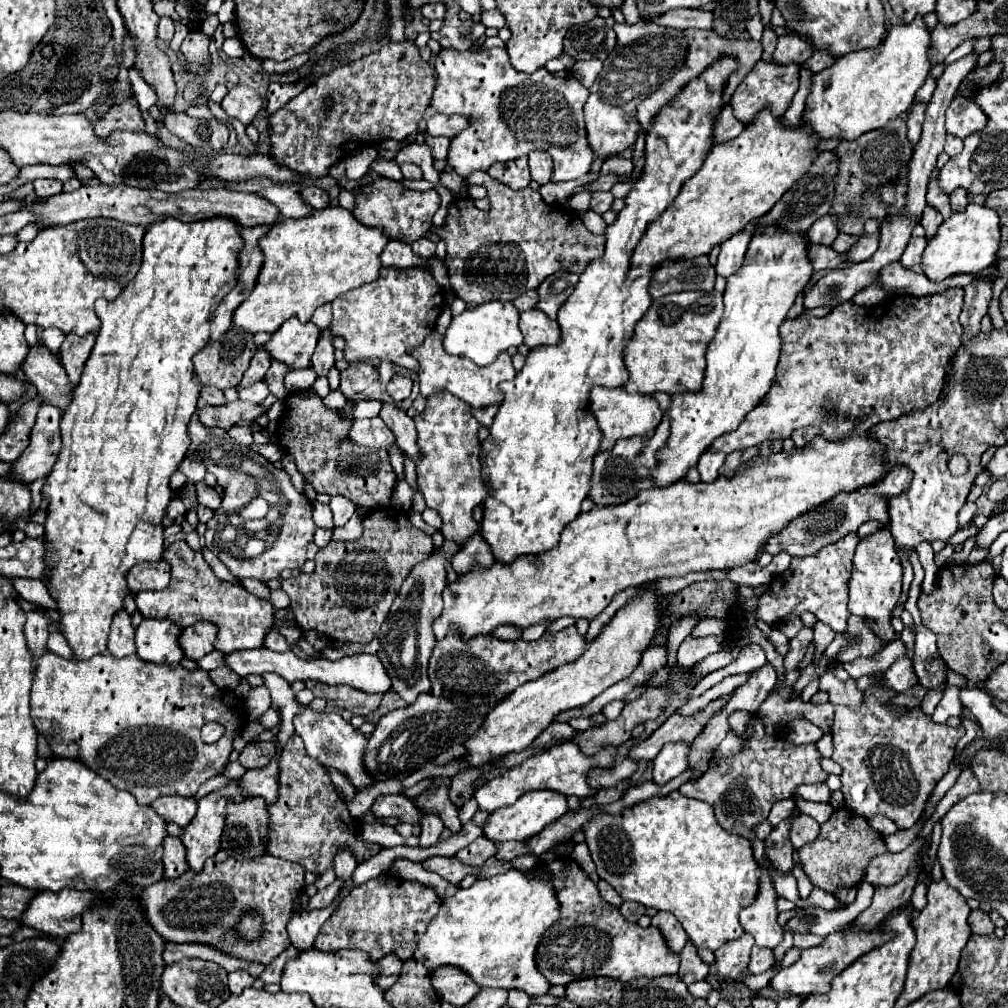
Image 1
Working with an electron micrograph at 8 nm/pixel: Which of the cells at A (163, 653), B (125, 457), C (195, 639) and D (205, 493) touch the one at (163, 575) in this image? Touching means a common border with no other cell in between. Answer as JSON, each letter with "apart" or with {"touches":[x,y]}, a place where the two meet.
{"A":"apart","B":{"touches":[133,566]},"C":"apart","D":"apart"}

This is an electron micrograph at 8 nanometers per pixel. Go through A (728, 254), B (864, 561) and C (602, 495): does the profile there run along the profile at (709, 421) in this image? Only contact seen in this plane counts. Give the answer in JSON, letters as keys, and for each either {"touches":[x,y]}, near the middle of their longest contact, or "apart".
{"A":{"touches":[744,256]},"B":"apart","C":{"touches":[661,448]}}

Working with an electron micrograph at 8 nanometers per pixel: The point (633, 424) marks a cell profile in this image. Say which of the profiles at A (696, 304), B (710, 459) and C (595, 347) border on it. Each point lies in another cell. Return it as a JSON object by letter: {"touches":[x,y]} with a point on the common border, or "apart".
{"A":{"touches":[636,392]},"B":"apart","C":{"touches":[592,413]}}

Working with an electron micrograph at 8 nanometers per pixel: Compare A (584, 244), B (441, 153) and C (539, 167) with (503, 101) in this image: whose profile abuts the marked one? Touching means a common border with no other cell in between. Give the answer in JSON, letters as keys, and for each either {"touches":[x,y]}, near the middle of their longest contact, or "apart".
{"A":{"touches":[477,170]},"B":{"touches":[449,147]},"C":{"touches":[551,158]}}

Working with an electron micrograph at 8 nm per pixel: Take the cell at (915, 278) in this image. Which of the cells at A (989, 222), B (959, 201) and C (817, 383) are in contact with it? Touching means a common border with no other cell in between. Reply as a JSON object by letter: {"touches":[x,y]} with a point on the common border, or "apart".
{"A":{"touches":[948,276]},"B":"apart","C":{"touches":[929,294]}}

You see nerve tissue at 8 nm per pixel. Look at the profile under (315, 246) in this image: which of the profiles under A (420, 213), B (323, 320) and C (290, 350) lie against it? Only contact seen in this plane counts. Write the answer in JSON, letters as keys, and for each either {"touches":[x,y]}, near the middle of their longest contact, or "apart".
{"A":{"touches":[370,227]},"B":{"touches":[318,308]},"C":{"touches":[289,318]}}

